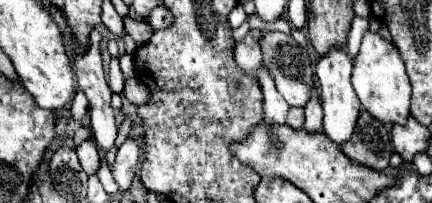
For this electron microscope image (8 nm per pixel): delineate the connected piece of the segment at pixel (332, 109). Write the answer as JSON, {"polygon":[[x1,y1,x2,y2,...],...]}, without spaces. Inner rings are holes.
{"polygon":[[344,46,330,48,316,62,316,76,320,82,320,102,324,108,324,134,328,134,328,138,332,138,332,142,336,144,346,142,352,136,358,114,362,112,360,100,356,98,356,92,350,82,350,74,352,74,352,56,346,52]]}

